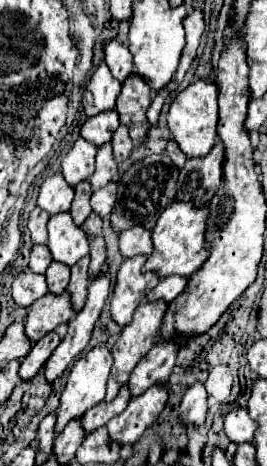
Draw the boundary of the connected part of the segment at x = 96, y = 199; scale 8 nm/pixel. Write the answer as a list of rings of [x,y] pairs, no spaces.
[[[112,182],[112,184],[106,184],[104,188],[96,190],[90,198],[90,204],[92,204],[92,212],[96,212],[100,218],[106,218],[112,208],[114,208],[114,202],[116,202],[116,190],[118,186]]]

